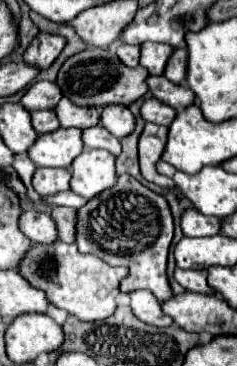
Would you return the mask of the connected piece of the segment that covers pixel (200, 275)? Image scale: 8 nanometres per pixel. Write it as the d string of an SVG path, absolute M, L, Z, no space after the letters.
M174 270L174 280L190 290L190 292L204 292L204 294L214 294L214 290L206 284L206 270Z

